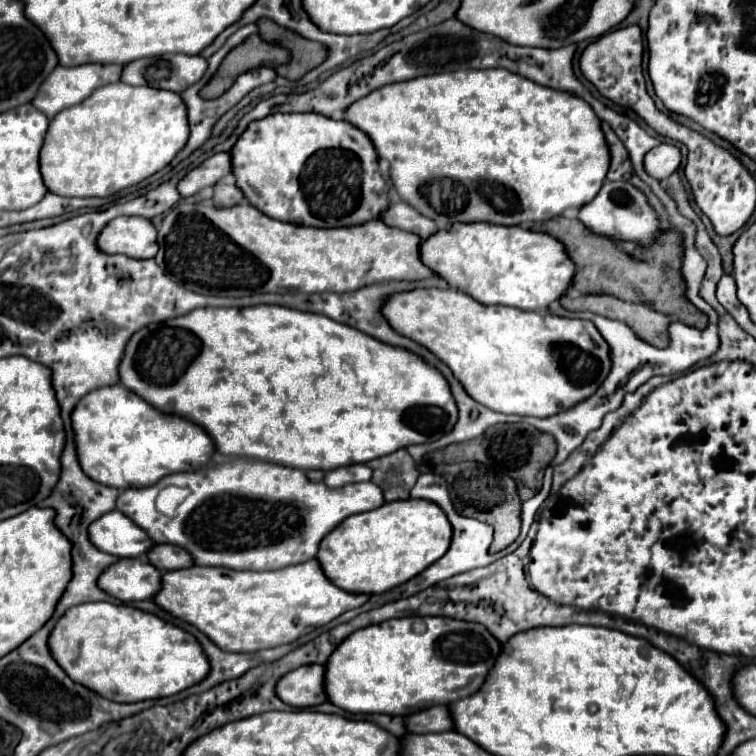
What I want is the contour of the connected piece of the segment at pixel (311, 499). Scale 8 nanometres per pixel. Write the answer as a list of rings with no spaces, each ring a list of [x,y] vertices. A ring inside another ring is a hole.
[[[228,461],[216,467],[204,467],[198,471],[174,473],[164,477],[162,481],[142,487],[142,489],[124,489],[118,495],[116,509],[130,517],[140,529],[148,533],[148,537],[156,543],[172,543],[186,549],[196,565],[210,565],[210,567],[228,567],[228,569],[252,569],[252,571],[268,571],[268,569],[282,569],[288,565],[298,565],[310,561],[318,553],[320,541],[346,517],[354,513],[364,513],[380,507],[384,503],[382,489],[372,481],[366,483],[352,483],[342,489],[330,489],[324,483],[312,483],[306,477],[306,471],[284,467],[268,461]],[[178,485],[188,487],[188,499],[178,507],[178,515],[168,519],[166,515],[158,513],[154,501],[164,487]]]

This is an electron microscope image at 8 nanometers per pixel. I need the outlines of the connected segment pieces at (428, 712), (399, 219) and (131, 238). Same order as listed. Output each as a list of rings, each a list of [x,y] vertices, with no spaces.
[[[438,705],[434,709],[424,709],[422,713],[412,713],[404,717],[404,727],[410,733],[440,733],[454,729],[446,705]]]
[[[392,203],[390,209],[386,213],[382,213],[380,221],[384,221],[390,227],[398,227],[398,229],[404,229],[410,233],[418,233],[418,237],[422,237],[422,239],[436,233],[434,221],[430,221],[428,217],[422,217],[408,203]]]
[[[118,217],[110,221],[98,235],[96,245],[102,253],[122,253],[134,259],[152,259],[158,251],[156,229],[144,217]]]

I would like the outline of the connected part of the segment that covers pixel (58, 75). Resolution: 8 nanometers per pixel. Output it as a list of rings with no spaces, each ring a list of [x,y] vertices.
[[[86,63],[86,65],[76,65],[76,67],[58,65],[58,69],[54,69],[54,73],[50,73],[50,77],[46,77],[46,81],[42,83],[42,89],[38,89],[38,97],[34,97],[32,105],[38,111],[42,111],[48,119],[52,119],[62,109],[82,103],[94,89],[120,81],[120,73],[122,73],[122,65],[116,65],[116,63],[108,63],[108,65]]]

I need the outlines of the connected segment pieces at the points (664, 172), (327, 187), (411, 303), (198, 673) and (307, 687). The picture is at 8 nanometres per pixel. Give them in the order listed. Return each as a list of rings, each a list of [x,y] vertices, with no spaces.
[[[660,143],[644,157],[646,173],[650,173],[650,177],[658,181],[670,177],[678,169],[678,165],[680,165],[680,149],[666,143]]]
[[[274,113],[252,121],[238,137],[230,157],[232,175],[248,203],[278,221],[312,227],[348,227],[376,219],[388,209],[388,185],[378,171],[378,155],[372,141],[348,121],[334,121],[318,113]]]
[[[438,287],[394,293],[394,297],[386,297],[382,315],[390,327],[424,345],[442,363],[446,363],[474,401],[502,413],[532,417],[556,415],[596,393],[610,371],[608,343],[590,321],[582,319],[558,317],[548,311],[520,311],[504,305],[482,305],[464,291]]]
[[[108,601],[70,607],[50,633],[50,653],[72,681],[118,703],[170,697],[200,683],[210,669],[200,643],[190,633],[152,613]]]
[[[302,665],[284,677],[276,685],[278,697],[292,707],[312,707],[326,701],[324,693],[324,667]]]

